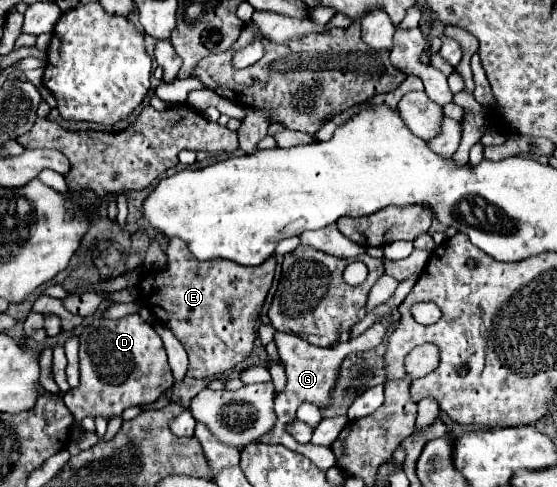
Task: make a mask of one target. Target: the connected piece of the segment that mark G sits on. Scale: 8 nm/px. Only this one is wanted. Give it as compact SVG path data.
M395 309L389 317L385 317L383 321L375 323L371 329L367 329L363 335L347 341L347 343L337 343L335 347L323 348L315 347L311 343L307 343L305 339L297 337L297 335L289 335L289 333L275 333L275 345L277 345L277 351L279 351L279 357L283 361L285 368L285 375L287 375L287 385L281 393L275 395L275 415L277 415L277 421L275 421L275 427L265 433L259 441L255 443L265 443L265 445L285 445L292 451L297 451L301 455L305 455L307 459L311 459L321 471L327 471L335 465L335 455L330 447L316 446L311 443L299 444L295 439L285 431L285 425L291 423L295 419L295 413L299 409L301 403L313 403L317 405L319 409L325 409L331 401L331 395L333 395L333 389L335 389L335 383L337 383L337 377L339 377L339 367L343 363L343 359L351 353L351 351L367 351L367 349L375 349L381 339L383 339L383 333L385 329L389 327L389 323L395 323L399 321L399 309Z

